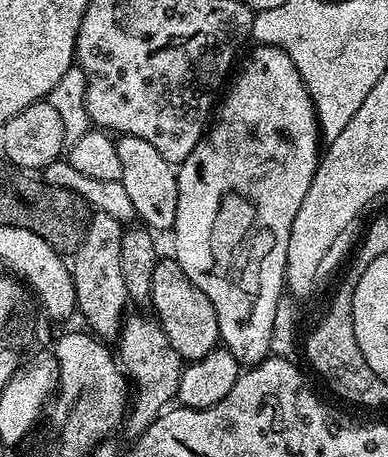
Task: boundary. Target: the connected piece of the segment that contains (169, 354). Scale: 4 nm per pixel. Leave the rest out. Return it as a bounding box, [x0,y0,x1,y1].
[115,314,183,437]

